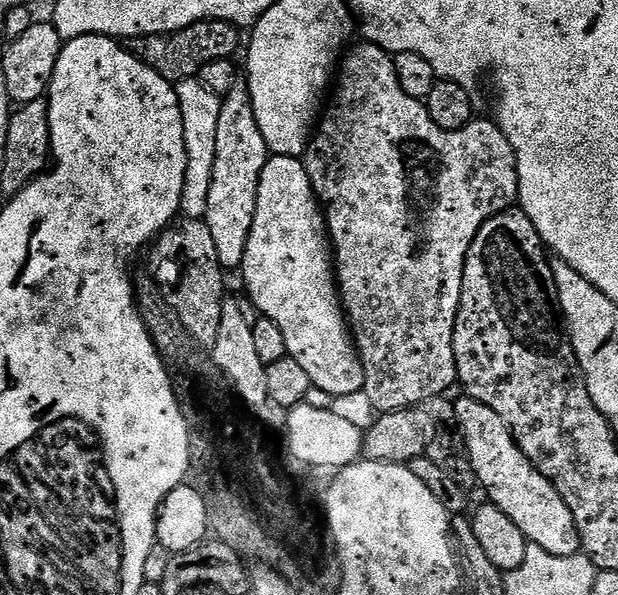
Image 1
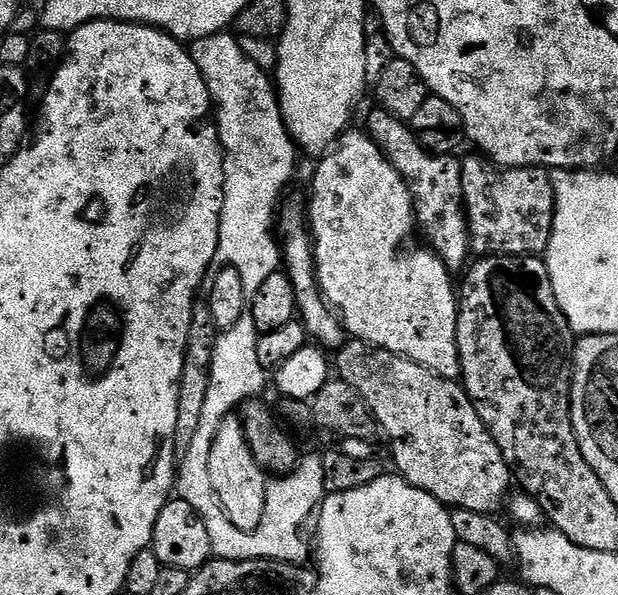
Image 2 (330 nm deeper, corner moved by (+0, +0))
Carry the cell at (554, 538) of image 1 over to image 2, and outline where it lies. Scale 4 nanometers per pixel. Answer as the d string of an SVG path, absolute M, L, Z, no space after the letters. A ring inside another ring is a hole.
M359 342L345 343L344 347L339 349L334 356L334 368L338 371L339 379L345 380L351 388L364 399L366 406L372 411L372 417L376 419L379 431L388 435L388 444L392 447L392 460L396 463L395 471L418 490L426 490L434 498L438 498L438 502L442 502L449 509L465 508L466 510L474 510L475 512L486 512L496 514L505 507L506 501L509 499L510 491L508 487L513 487L514 477L508 468L508 464L502 458L502 450L498 450L498 446L494 442L494 438L486 430L486 426L482 422L482 418L478 414L478 410L473 406L471 398L464 393L463 387L455 380L444 380L440 376L436 376L430 370L426 370L422 366L418 366L414 362L410 362L406 358L396 356L392 352L386 352L383 348L369 347L367 344Z

